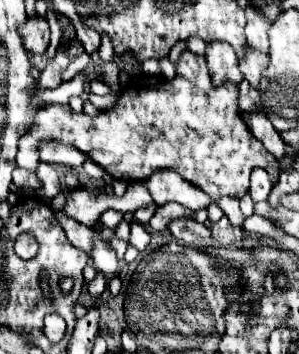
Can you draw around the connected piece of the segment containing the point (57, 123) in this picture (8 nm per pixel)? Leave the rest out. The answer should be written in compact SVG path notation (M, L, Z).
M186 50L178 64L176 64L176 78L164 80L154 76L136 76L126 84L120 92L118 104L112 110L104 110L100 116L92 118L88 114L76 114L70 106L58 106L50 104L36 112L32 128L20 138L18 142L18 154L16 154L16 166L26 168L30 172L36 172L38 168L38 142L40 140L58 140L68 146L78 148L84 152L92 162L100 164L110 176L126 182L136 182L148 178L156 170L174 170L190 184L198 186L212 198L218 196L244 196L248 190L250 172L254 166L264 166L268 174L272 176L272 182L276 182L280 174L280 162L267 150L258 148L258 152L242 156L240 148L236 148L236 138L242 134L248 134L248 126L240 118L240 112L236 108L236 86L220 86L214 88L210 84L210 72L206 68L206 58L196 56L190 50Z

